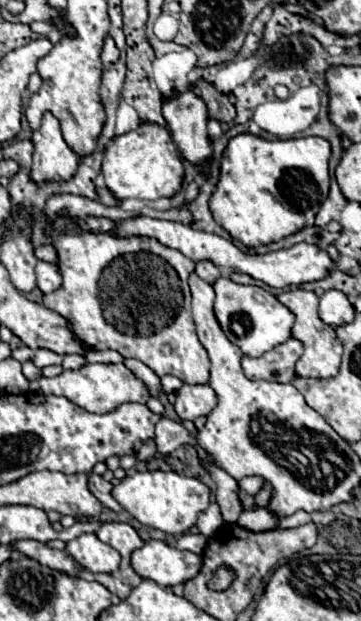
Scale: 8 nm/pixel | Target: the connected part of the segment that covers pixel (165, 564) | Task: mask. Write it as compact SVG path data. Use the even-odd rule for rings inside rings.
M151 539L133 551L131 565L143 579L151 579L161 587L173 587L193 579L199 573L201 557Z

